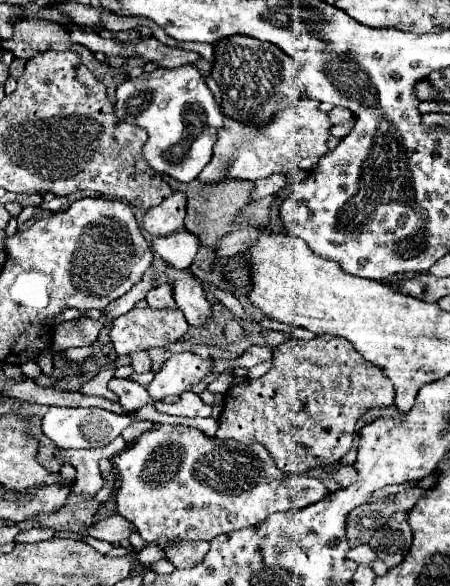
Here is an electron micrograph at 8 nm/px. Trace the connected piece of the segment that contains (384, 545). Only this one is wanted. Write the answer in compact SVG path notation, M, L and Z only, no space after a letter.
M396 513L388 519L388 527L372 535L370 547L386 563L388 569L400 565L412 547L412 531L406 513Z

